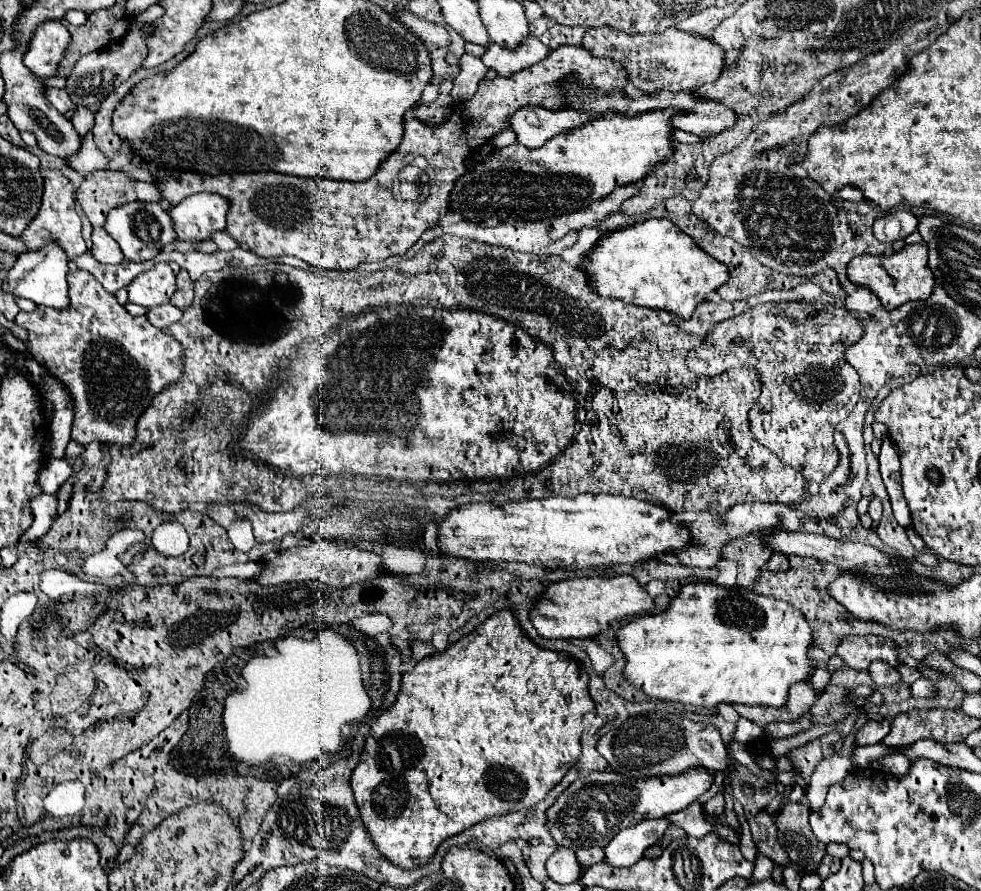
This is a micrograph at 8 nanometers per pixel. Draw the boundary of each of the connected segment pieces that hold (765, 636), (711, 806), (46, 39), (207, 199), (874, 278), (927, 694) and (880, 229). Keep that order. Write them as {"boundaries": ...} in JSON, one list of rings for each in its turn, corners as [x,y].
{"boundaries":[[[[688,583],[682,587],[680,595],[674,597],[674,601],[670,603],[670,607],[664,613],[648,613],[644,617],[636,617],[634,621],[630,621],[628,625],[624,625],[618,631],[618,645],[620,651],[626,657],[626,679],[642,689],[648,697],[656,697],[656,699],[668,699],[668,701],[680,701],[680,703],[688,703],[688,705],[702,705],[702,707],[716,707],[720,703],[744,703],[744,705],[764,705],[764,707],[782,707],[786,705],[788,699],[788,689],[798,683],[798,681],[806,681],[812,677],[814,673],[814,663],[808,659],[808,649],[812,643],[812,629],[806,621],[806,617],[802,617],[802,613],[798,609],[794,609],[792,605],[788,605],[782,599],[774,599],[774,597],[764,597],[758,595],[754,591],[748,589],[728,589],[716,583]]],[[[722,793],[714,795],[714,797],[708,799],[706,803],[702,803],[702,809],[704,809],[708,815],[722,815],[722,813],[724,813],[724,795],[722,795]]],[[[44,21],[34,29],[24,53],[26,67],[40,77],[54,77],[56,65],[64,57],[70,43],[70,33],[60,21]]],[[[198,193],[180,201],[170,209],[174,231],[180,241],[208,241],[212,233],[226,227],[228,201],[220,195]]],[[[906,245],[902,251],[890,257],[874,257],[874,255],[860,255],[854,257],[848,265],[848,277],[854,285],[862,285],[878,295],[882,305],[892,311],[908,301],[928,299],[934,287],[934,275],[928,267],[928,247],[926,245]]],[[[920,677],[918,681],[914,681],[912,683],[912,697],[920,697],[920,699],[934,697],[934,685],[930,683],[930,679]]],[[[892,209],[874,221],[874,237],[884,243],[906,239],[918,227],[918,219],[906,209]]]]}

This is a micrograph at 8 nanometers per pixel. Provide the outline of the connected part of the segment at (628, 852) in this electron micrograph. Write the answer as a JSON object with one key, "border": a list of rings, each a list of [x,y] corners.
{"border":[[[662,817],[622,829],[604,847],[604,861],[612,867],[632,867],[636,861],[642,859],[644,851],[664,835],[668,825],[670,823]]]}

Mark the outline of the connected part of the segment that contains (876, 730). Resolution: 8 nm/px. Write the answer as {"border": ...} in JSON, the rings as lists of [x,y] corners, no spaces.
{"border":[[[882,719],[882,721],[866,721],[866,725],[862,729],[858,729],[856,733],[856,745],[876,745],[880,743],[886,735],[890,733],[890,721]]]}

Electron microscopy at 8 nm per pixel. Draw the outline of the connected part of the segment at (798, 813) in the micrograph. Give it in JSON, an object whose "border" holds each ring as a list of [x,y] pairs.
{"border":[[[788,801],[782,813],[776,817],[776,827],[778,839],[790,861],[804,867],[806,873],[816,873],[826,855],[826,845],[814,837],[808,815],[810,807]]]}

